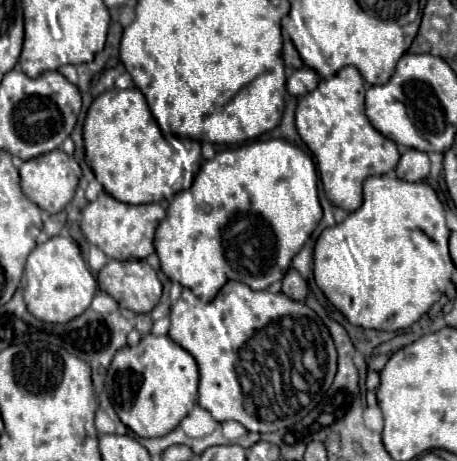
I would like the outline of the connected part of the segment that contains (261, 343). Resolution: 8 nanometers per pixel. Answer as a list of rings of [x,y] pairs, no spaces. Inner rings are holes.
[[[229,280],[211,302],[201,302],[191,290],[185,288],[181,298],[171,306],[169,336],[195,356],[199,367],[197,405],[179,424],[179,428],[191,438],[213,434],[219,422],[225,420],[235,420],[247,430],[259,434],[289,428],[305,418],[321,402],[337,372],[337,350],[333,338],[329,336],[323,320],[317,318],[317,314],[305,302],[289,300],[283,292],[271,294],[269,290],[251,290],[247,284],[237,280]],[[305,352],[313,352],[317,360],[313,370],[305,366]]]

